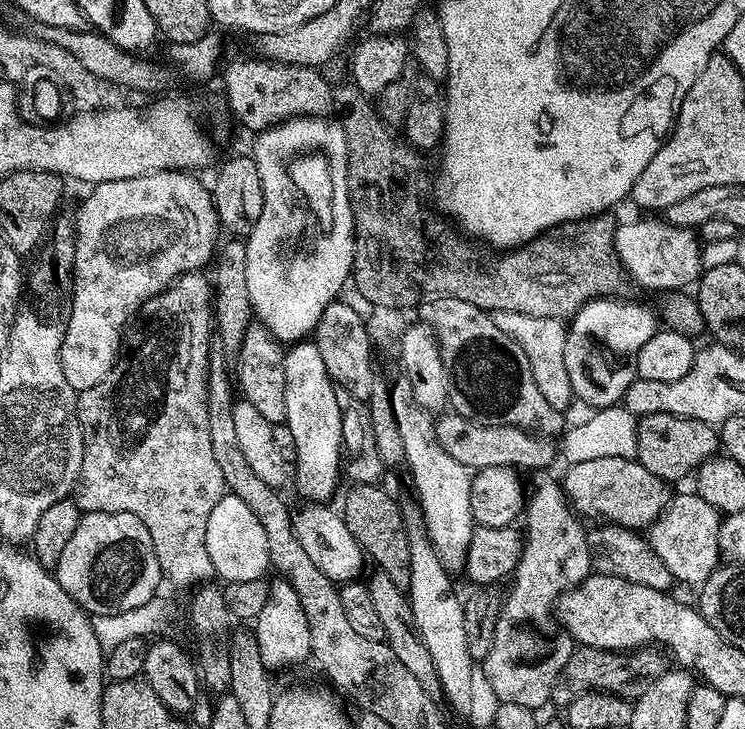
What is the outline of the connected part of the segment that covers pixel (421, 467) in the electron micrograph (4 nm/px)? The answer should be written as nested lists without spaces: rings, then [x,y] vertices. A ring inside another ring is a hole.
[[[404,374],[398,376],[396,381],[391,381],[389,398],[393,403],[394,419],[405,451],[404,464],[412,475],[413,486],[416,487],[415,499],[423,517],[424,529],[445,570],[449,574],[460,574],[464,570],[474,527],[470,510],[473,473],[454,462],[454,458],[450,458],[446,450],[442,450],[436,437],[436,420],[433,413],[418,404],[407,377]]]

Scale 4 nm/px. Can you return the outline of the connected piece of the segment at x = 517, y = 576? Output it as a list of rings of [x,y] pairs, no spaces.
[[[537,469],[531,473],[532,478],[528,481],[524,511],[526,530],[524,529],[522,534],[522,554],[511,577],[511,586],[501,601],[494,641],[480,666],[481,673],[483,670],[499,703],[518,704],[531,710],[539,710],[538,708],[549,703],[555,680],[576,649],[572,636],[559,627],[559,621],[554,613],[556,601],[569,589],[580,585],[593,571],[587,529],[583,528],[580,524],[581,519],[572,511],[563,485],[549,474],[550,472],[545,469]]]

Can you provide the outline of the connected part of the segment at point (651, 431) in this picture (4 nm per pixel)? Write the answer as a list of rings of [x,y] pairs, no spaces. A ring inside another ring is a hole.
[[[646,414],[636,421],[638,450],[635,459],[640,461],[650,474],[666,482],[691,477],[701,464],[721,451],[720,433],[715,427],[701,420],[675,416],[674,414]]]

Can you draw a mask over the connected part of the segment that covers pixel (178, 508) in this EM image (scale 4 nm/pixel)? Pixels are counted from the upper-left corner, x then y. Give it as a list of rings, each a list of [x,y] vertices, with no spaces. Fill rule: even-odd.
[[[203,271],[188,272],[180,277],[171,286],[152,296],[147,300],[136,317],[140,320],[140,332],[136,336],[128,336],[128,348],[120,348],[120,353],[128,356],[128,384],[124,384],[124,376],[120,376],[120,368],[111,368],[93,388],[79,393],[76,397],[76,417],[80,423],[80,433],[84,449],[82,450],[82,466],[76,479],[74,499],[81,513],[85,512],[125,512],[134,514],[142,526],[150,534],[150,542],[154,542],[154,554],[158,558],[160,575],[165,581],[172,584],[180,584],[185,580],[191,586],[199,586],[211,581],[214,576],[214,569],[210,562],[208,553],[208,533],[206,522],[210,522],[210,510],[220,507],[220,500],[226,495],[222,470],[218,470],[218,461],[214,458],[214,449],[210,447],[210,426],[206,414],[206,386],[208,385],[208,351],[214,346],[214,315],[213,315],[213,285],[209,277]]]

